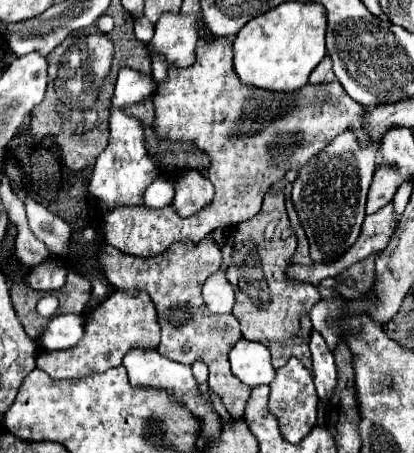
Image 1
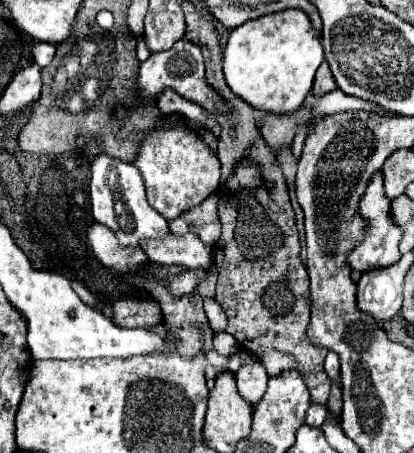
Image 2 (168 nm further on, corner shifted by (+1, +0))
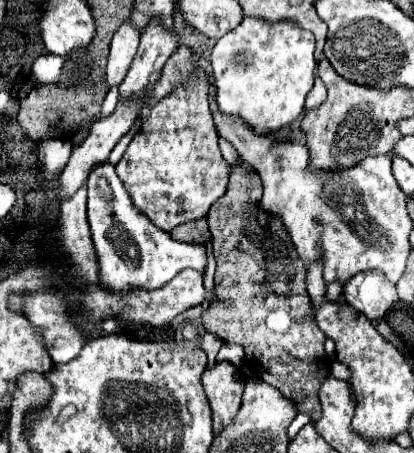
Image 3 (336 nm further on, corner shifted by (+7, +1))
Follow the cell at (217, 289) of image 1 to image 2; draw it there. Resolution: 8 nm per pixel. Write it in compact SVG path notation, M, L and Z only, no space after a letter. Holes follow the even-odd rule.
M206 297L204 299L204 311L208 315L208 321L210 321L210 327L212 327L214 333L226 329L226 323L228 323L226 321L226 311L214 297Z

